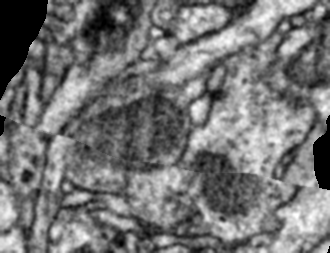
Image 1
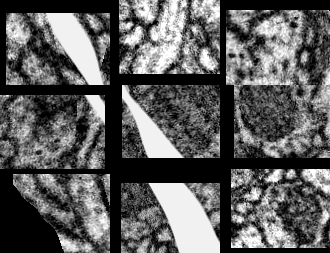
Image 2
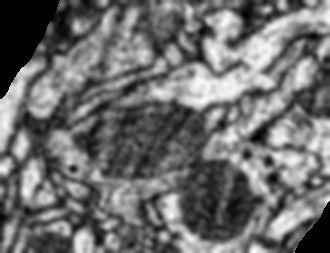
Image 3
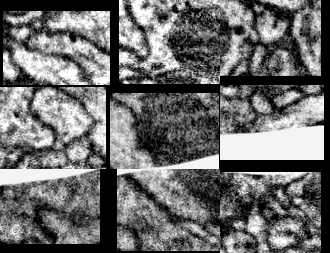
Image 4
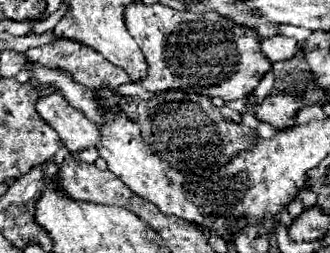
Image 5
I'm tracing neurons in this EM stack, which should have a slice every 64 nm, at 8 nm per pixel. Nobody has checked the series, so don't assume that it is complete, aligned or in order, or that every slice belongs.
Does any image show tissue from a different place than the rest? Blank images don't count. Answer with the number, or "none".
none

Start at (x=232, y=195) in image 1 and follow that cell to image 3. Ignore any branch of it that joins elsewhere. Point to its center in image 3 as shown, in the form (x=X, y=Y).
(x=240, y=183)

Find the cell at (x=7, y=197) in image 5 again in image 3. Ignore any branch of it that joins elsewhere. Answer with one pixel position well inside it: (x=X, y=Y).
(x=123, y=41)

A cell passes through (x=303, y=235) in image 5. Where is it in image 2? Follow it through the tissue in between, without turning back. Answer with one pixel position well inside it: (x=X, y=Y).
(x=85, y=187)

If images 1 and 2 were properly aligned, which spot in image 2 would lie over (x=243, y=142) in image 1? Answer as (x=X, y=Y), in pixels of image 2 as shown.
(x=259, y=78)

